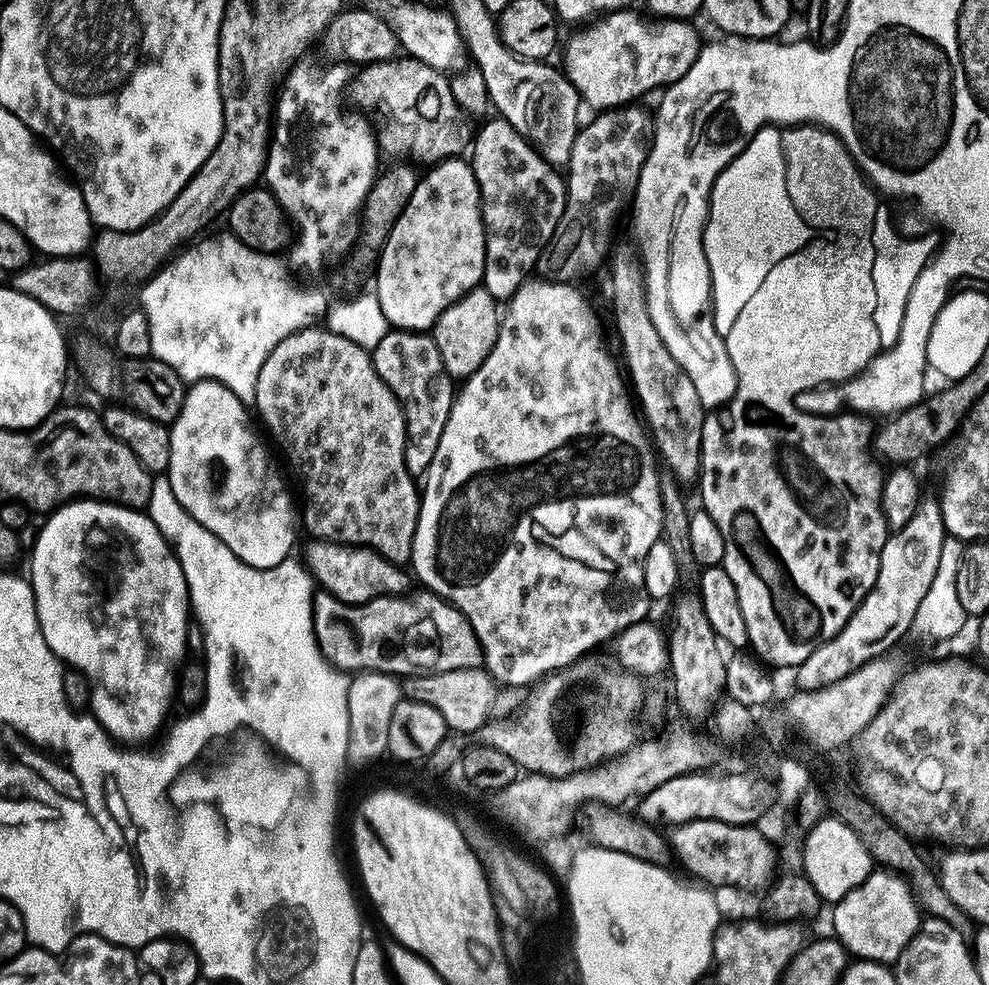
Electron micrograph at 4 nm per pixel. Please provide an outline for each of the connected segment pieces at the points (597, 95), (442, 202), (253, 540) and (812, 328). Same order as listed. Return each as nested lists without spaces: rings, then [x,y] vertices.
[[[621,10],[619,12],[610,12],[599,18],[593,19],[591,23],[587,26],[581,27],[579,30],[581,32],[576,32],[568,40],[568,45],[564,48],[564,64],[562,63],[562,71],[565,76],[568,77],[568,80],[576,88],[576,93],[579,94],[581,101],[585,105],[588,104],[592,110],[607,110],[610,108],[618,108],[621,106],[631,105],[633,102],[639,101],[636,100],[639,96],[644,96],[647,92],[652,92],[657,88],[657,90],[663,89],[665,86],[678,82],[678,78],[682,78],[682,74],[686,74],[686,70],[690,70],[690,66],[694,62],[694,58],[698,58],[700,49],[702,47],[702,39],[691,28],[691,23],[688,20],[666,20],[661,19],[659,22],[653,22],[651,19],[643,20],[638,13],[632,12],[633,10]]]
[[[464,158],[439,161],[421,175],[418,186],[414,186],[414,194],[410,194],[410,202],[406,202],[402,214],[398,214],[398,222],[394,222],[384,247],[380,249],[374,265],[378,306],[382,306],[382,314],[386,314],[393,329],[427,333],[446,306],[458,302],[458,298],[470,290],[481,287],[485,266],[486,234],[480,213],[480,191],[472,165]]]
[[[198,380],[187,385],[182,402],[182,410],[178,410],[178,418],[172,421],[170,434],[170,462],[167,478],[170,482],[172,496],[193,518],[214,538],[218,538],[246,566],[255,568],[273,568],[278,562],[289,559],[293,555],[292,547],[296,544],[296,528],[298,532],[298,508],[292,505],[288,497],[288,488],[280,477],[278,469],[272,465],[272,456],[260,436],[252,432],[252,424],[248,421],[249,409],[226,386],[216,380]]]
[[[769,126],[756,131],[747,146],[722,169],[713,184],[712,195],[709,198],[708,221],[704,228],[704,250],[712,279],[712,325],[724,340],[726,354],[730,354],[730,362],[734,366],[736,375],[736,396],[756,398],[757,408],[764,408],[766,402],[765,409],[774,414],[784,412],[784,407],[793,403],[796,396],[806,390],[853,380],[864,371],[865,366],[882,348],[878,329],[874,324],[875,292],[871,277],[871,267],[874,264],[871,232],[874,230],[875,214],[878,209],[876,203],[878,192],[861,172],[835,133],[825,131],[822,139],[824,140],[824,190],[814,188],[816,174],[814,166],[810,168],[814,158],[814,127],[790,126],[784,129],[780,126]]]

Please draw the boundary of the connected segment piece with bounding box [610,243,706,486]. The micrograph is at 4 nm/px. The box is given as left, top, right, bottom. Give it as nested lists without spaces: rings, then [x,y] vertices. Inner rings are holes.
[[[631,243],[619,244],[611,249],[610,265],[612,316],[616,319],[616,332],[624,347],[622,364],[663,467],[681,486],[695,485],[700,479],[700,447],[706,410],[698,398],[698,390],[694,390],[694,382],[690,382],[682,366],[674,362],[670,350],[666,350],[666,342],[662,342],[658,330],[654,330],[654,322],[650,322],[650,310],[646,310],[644,270],[635,247]]]

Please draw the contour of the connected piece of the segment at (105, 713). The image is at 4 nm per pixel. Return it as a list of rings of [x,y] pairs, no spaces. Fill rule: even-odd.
[[[77,498],[60,505],[59,508],[53,508],[43,520],[44,525],[39,525],[36,541],[30,549],[32,557],[28,560],[28,572],[26,571],[34,594],[42,638],[46,638],[46,646],[50,646],[50,650],[54,650],[56,657],[68,668],[77,668],[79,672],[86,674],[90,682],[91,715],[96,717],[97,722],[107,730],[108,735],[125,746],[143,745],[140,743],[150,739],[156,731],[159,733],[169,719],[168,711],[171,710],[172,700],[174,704],[174,697],[178,692],[178,669],[185,659],[183,656],[188,652],[190,621],[188,621],[188,580],[184,577],[187,576],[186,569],[178,562],[167,536],[162,535],[158,526],[154,526],[147,511],[127,508],[121,504],[109,504],[106,500]]]

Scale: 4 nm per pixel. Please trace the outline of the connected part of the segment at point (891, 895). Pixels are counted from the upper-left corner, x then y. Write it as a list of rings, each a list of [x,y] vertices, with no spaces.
[[[874,870],[846,898],[835,901],[832,928],[853,957],[872,960],[874,963],[895,965],[906,946],[921,930],[922,909],[918,905],[912,885],[901,873],[891,870]]]

